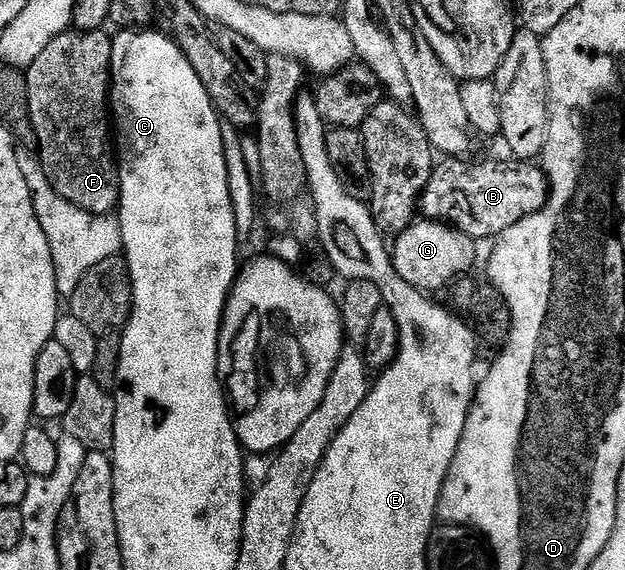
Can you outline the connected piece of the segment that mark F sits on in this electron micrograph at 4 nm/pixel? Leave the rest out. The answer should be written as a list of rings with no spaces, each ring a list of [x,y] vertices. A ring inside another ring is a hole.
[[[102,29],[58,35],[25,71],[27,114],[31,117],[34,142],[39,142],[39,165],[59,196],[94,215],[110,215],[119,206],[119,164],[113,154],[113,131],[109,126],[112,36],[106,33]],[[57,65],[59,89],[71,87],[71,99],[101,99],[99,107],[95,103],[83,103],[79,109],[69,107],[69,113],[77,113],[69,115],[69,135],[65,135],[67,131],[57,131]]]

